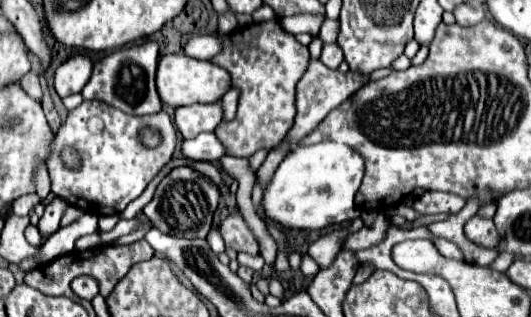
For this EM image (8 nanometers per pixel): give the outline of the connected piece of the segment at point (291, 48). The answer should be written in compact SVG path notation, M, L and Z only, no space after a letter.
M275 17L273 21L251 23L249 27L241 27L233 33L227 33L227 35L215 31L215 35L221 37L223 49L221 49L219 55L215 55L211 59L211 63L227 69L229 75L231 75L231 85L235 89L239 89L237 117L229 123L221 123L215 129L217 139L225 145L225 153L233 155L233 157L251 157L259 149L273 149L275 145L279 145L285 139L285 135L293 127L295 113L297 113L295 111L295 85L303 77L303 73L309 65L307 47L297 43L295 37L281 27L279 17Z

